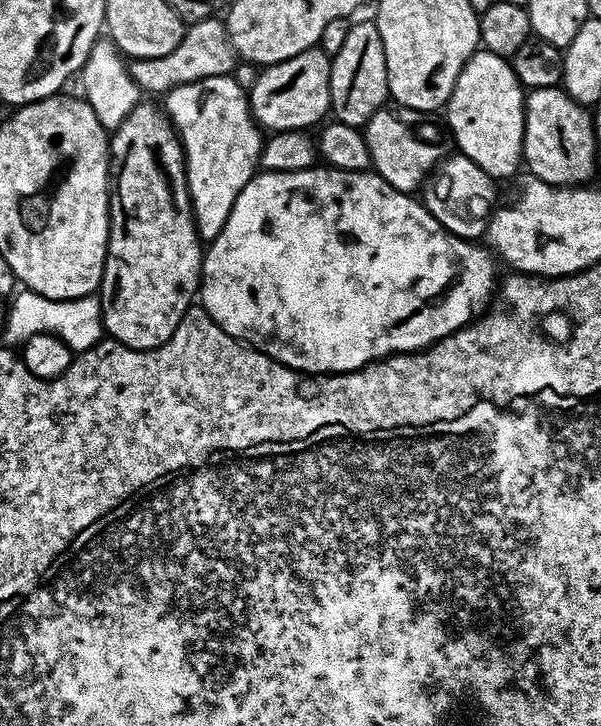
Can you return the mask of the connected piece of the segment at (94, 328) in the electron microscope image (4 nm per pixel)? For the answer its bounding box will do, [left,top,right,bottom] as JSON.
[3,290,105,354]

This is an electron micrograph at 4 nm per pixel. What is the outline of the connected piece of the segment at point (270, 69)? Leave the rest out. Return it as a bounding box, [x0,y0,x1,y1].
[250,46,332,133]

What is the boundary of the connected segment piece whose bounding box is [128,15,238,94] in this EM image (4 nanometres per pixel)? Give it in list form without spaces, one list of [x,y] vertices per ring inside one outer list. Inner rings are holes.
[[[210,15],[202,22],[187,25],[182,42],[178,42],[178,46],[170,50],[170,54],[162,54],[162,58],[132,60],[128,64],[128,73],[132,76],[132,81],[140,87],[141,93],[167,94],[172,88],[198,82],[202,78],[229,75],[236,67],[238,57],[228,37],[225,21],[216,19],[215,15]]]

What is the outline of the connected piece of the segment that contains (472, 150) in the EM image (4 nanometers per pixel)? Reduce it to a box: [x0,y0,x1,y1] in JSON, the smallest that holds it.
[446,50,526,182]

